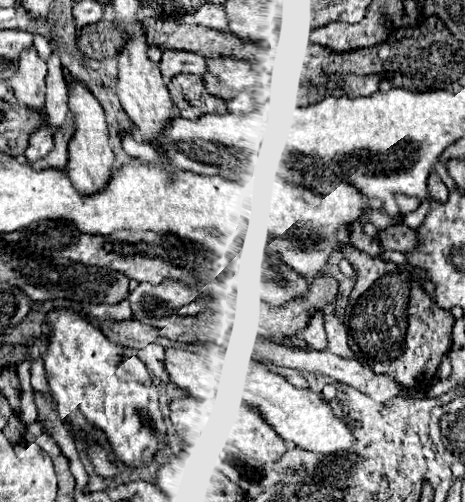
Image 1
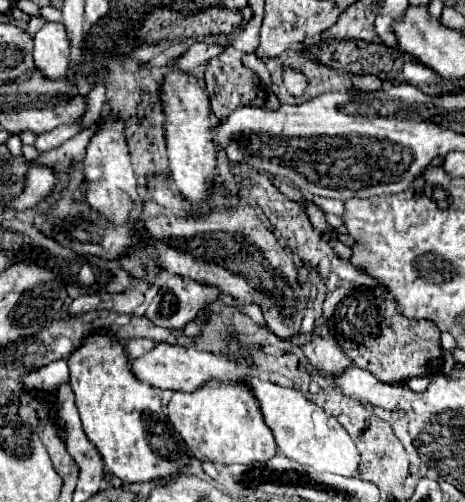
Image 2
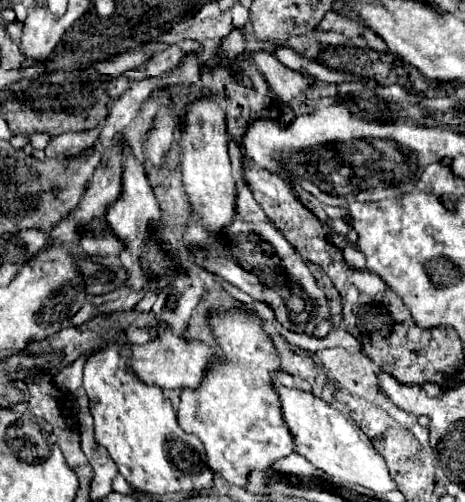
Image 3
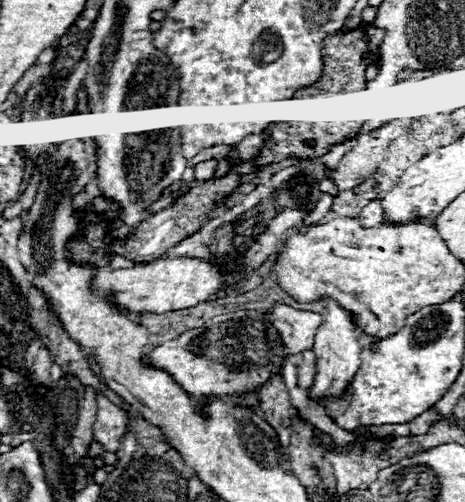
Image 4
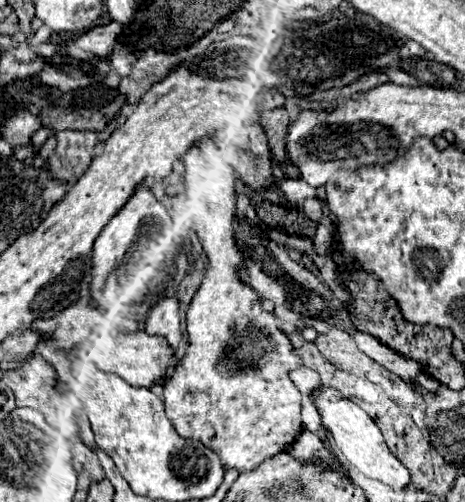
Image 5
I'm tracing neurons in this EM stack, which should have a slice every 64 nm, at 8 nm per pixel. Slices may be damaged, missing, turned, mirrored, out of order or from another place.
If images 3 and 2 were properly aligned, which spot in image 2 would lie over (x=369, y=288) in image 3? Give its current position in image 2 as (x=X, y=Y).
(x=355, y=284)

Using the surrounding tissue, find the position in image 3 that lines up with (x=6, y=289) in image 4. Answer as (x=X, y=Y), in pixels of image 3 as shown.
(x=177, y=20)

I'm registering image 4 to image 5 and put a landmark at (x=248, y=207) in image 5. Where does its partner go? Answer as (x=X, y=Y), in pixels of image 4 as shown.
(x=202, y=238)

